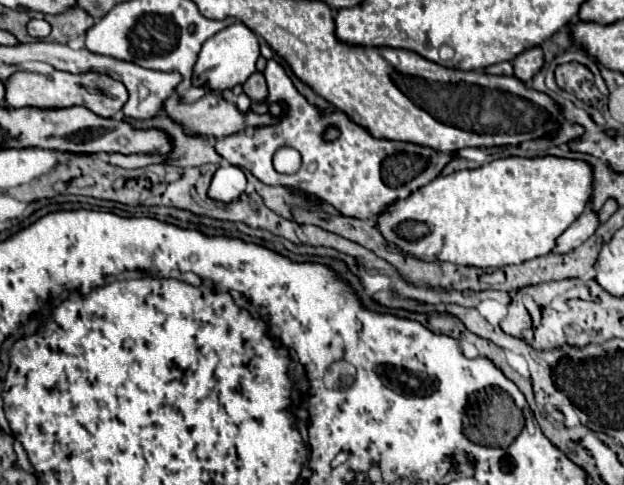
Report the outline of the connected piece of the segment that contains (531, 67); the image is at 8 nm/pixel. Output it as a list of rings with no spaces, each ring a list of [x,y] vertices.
[[[539,47],[525,49],[513,59],[515,77],[519,77],[523,83],[529,83],[531,77],[541,69],[541,65],[543,65],[543,51]]]

